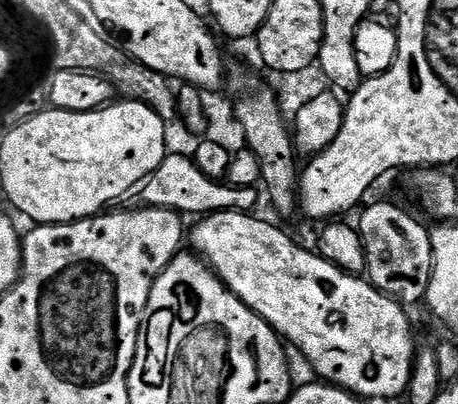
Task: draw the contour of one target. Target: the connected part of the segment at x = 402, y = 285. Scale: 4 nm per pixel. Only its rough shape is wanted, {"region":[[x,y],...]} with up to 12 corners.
{"region":[[377,202],[361,214],[366,277],[404,305],[424,301],[430,229]]}

